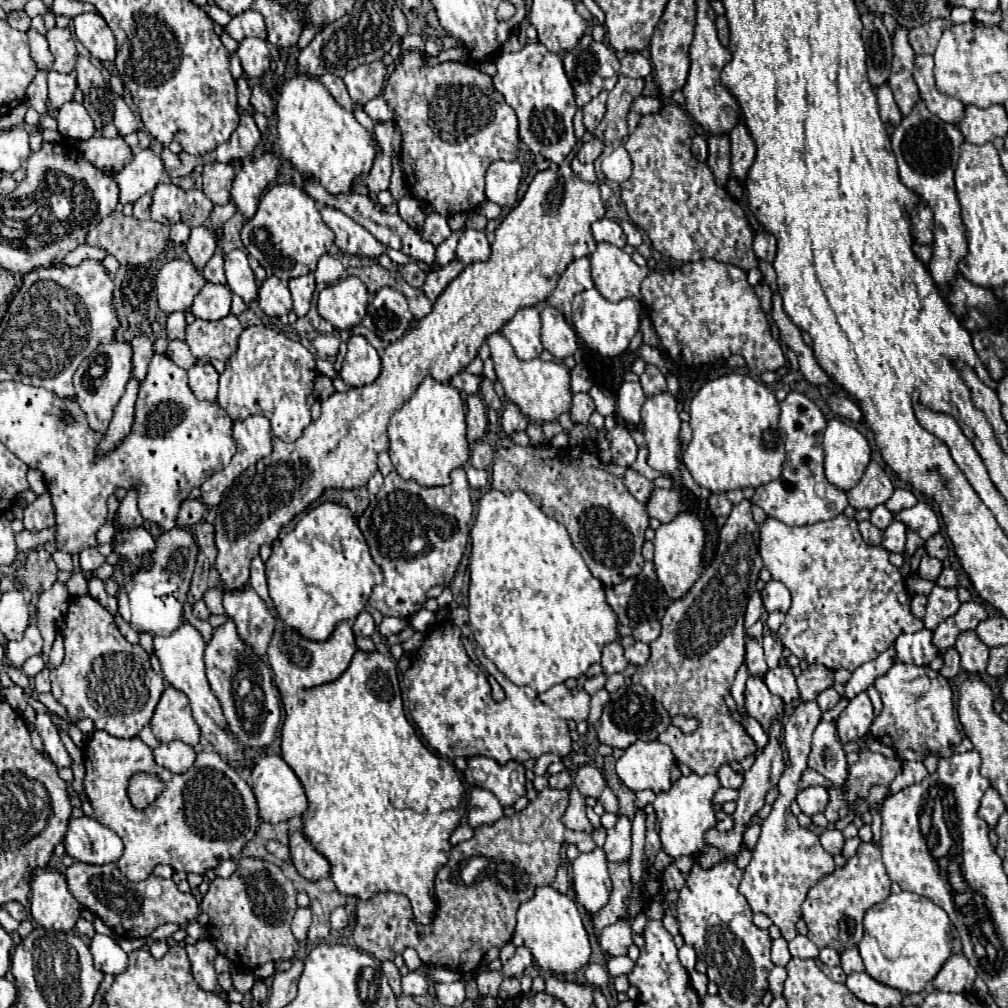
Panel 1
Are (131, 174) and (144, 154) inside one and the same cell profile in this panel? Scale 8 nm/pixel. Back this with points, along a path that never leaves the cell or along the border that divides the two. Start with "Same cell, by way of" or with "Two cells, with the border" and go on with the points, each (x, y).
Same cell, by way of (136, 166)

